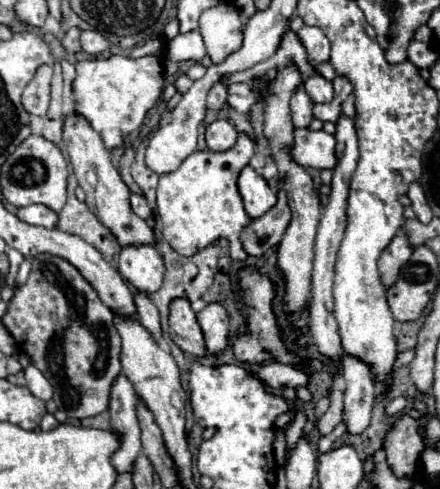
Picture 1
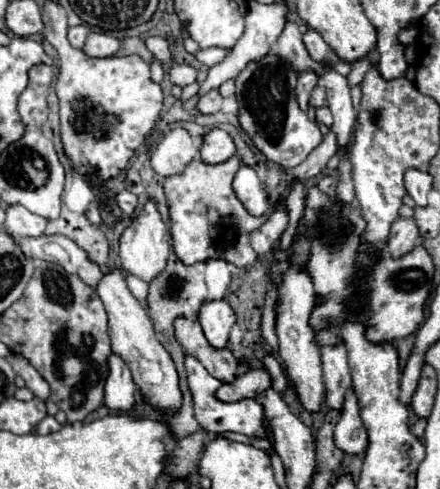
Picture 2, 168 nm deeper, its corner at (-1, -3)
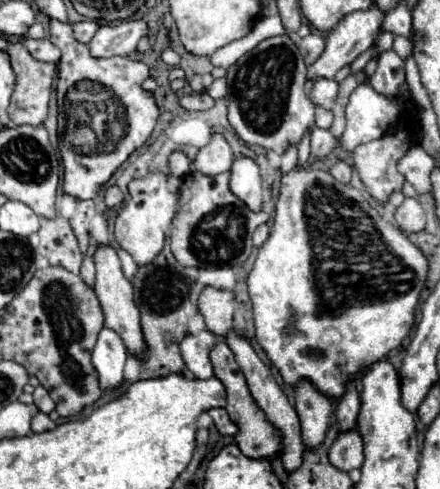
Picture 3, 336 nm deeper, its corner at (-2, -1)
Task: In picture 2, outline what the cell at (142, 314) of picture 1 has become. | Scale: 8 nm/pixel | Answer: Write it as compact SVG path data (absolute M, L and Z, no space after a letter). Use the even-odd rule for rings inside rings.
M127 275L127 287L129 287L129 291L137 297L137 301L141 301L141 305L143 307L147 307L145 305L145 297L147 297L147 291L149 291L149 285L145 283L145 281L141 281L141 279L137 279L135 275Z

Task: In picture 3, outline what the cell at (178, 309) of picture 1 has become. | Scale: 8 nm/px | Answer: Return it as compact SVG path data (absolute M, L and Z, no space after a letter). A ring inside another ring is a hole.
M216 345L210 353L212 365L214 365L214 375L224 383L226 391L228 391L228 405L226 411L232 419L232 423L238 427L238 433L234 435L234 443L238 445L238 449L250 457L250 459L272 459L276 455L282 453L282 435L278 429L272 427L272 423L268 423L266 415L262 413L262 409L256 405L256 401L250 395L250 389L246 385L246 379L234 359L234 353L230 351L230 347L224 345Z

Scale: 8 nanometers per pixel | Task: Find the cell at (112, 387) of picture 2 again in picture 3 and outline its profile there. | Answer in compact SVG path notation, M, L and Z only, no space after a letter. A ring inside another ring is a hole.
M104 327L98 333L98 341L92 351L92 365L98 373L100 389L114 389L122 385L124 361L126 361L126 347L120 335Z

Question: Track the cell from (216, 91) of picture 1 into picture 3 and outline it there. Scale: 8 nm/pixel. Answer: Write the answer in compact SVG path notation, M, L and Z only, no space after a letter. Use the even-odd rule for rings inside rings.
M186 93L178 101L186 111L206 111L212 109L216 103L208 93Z

